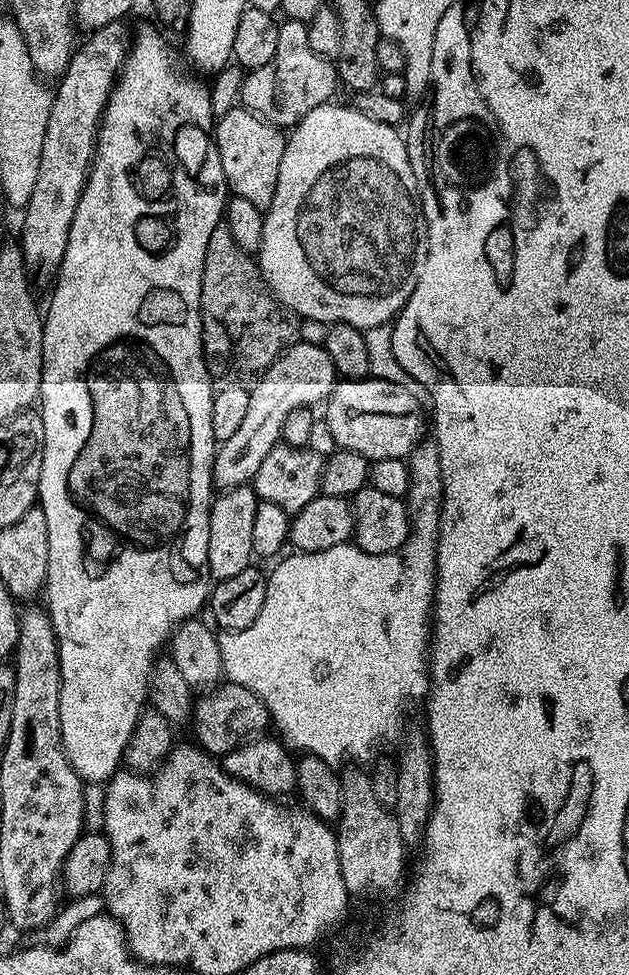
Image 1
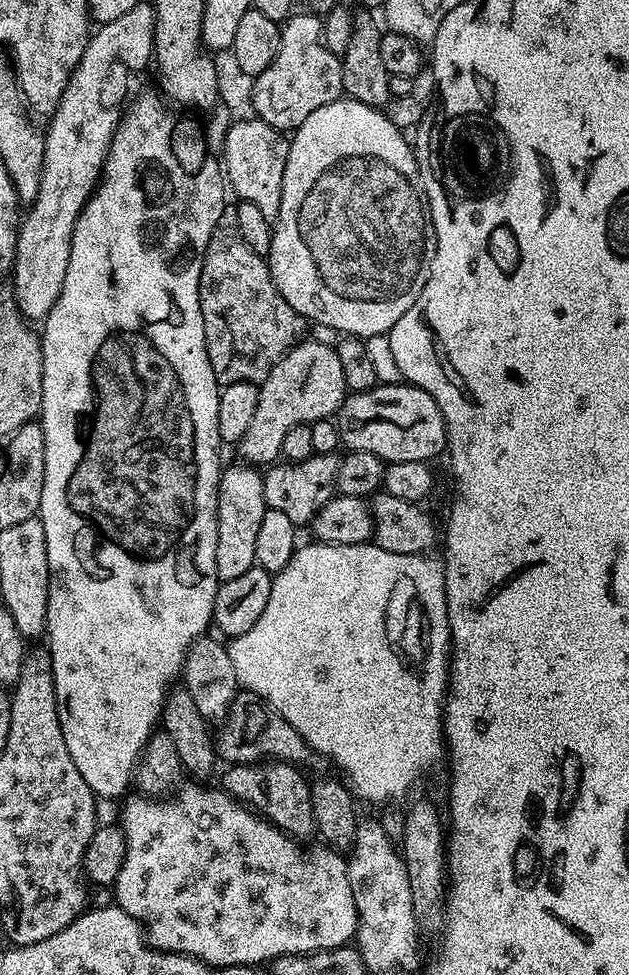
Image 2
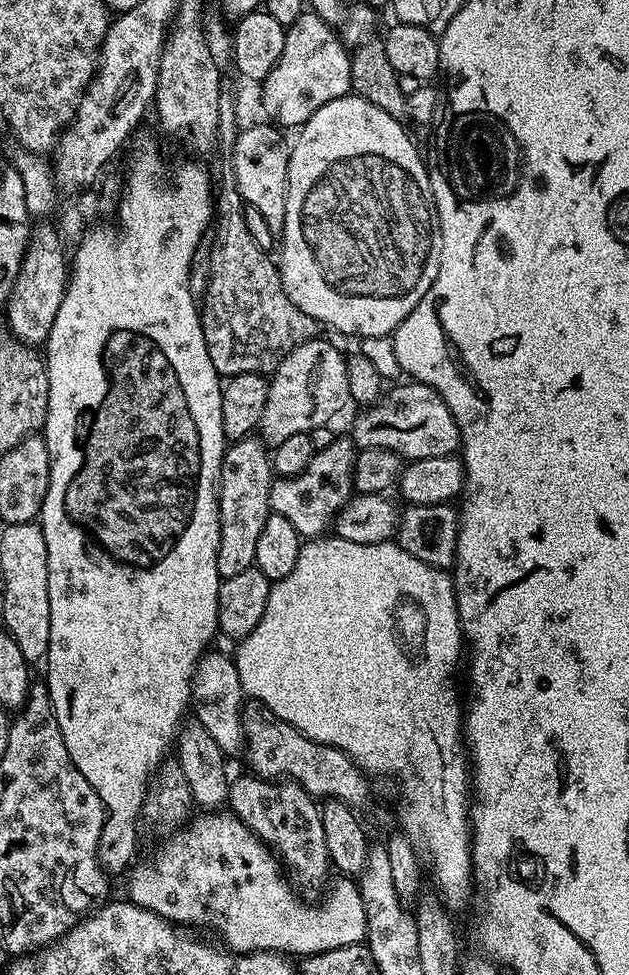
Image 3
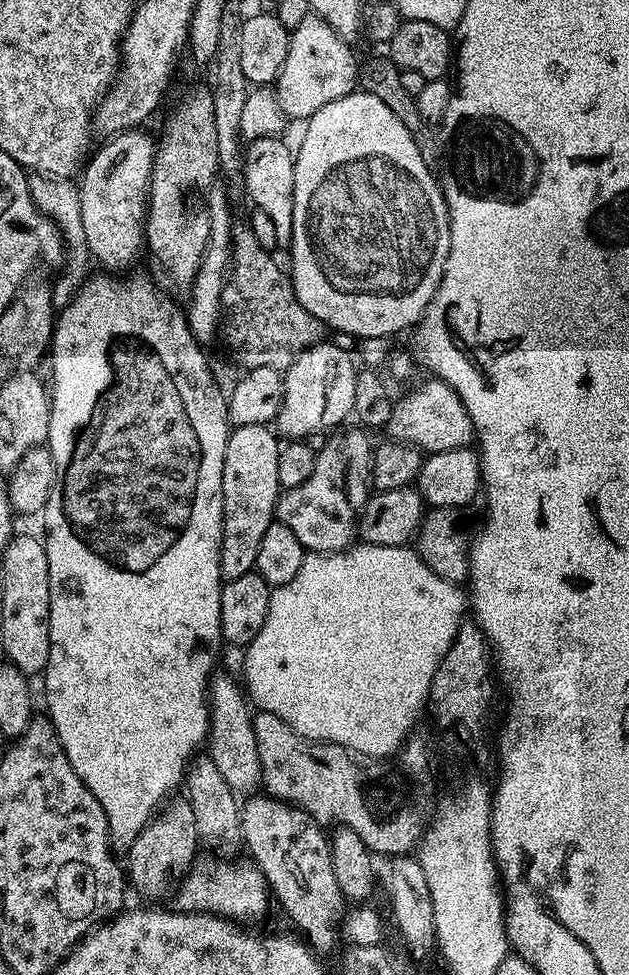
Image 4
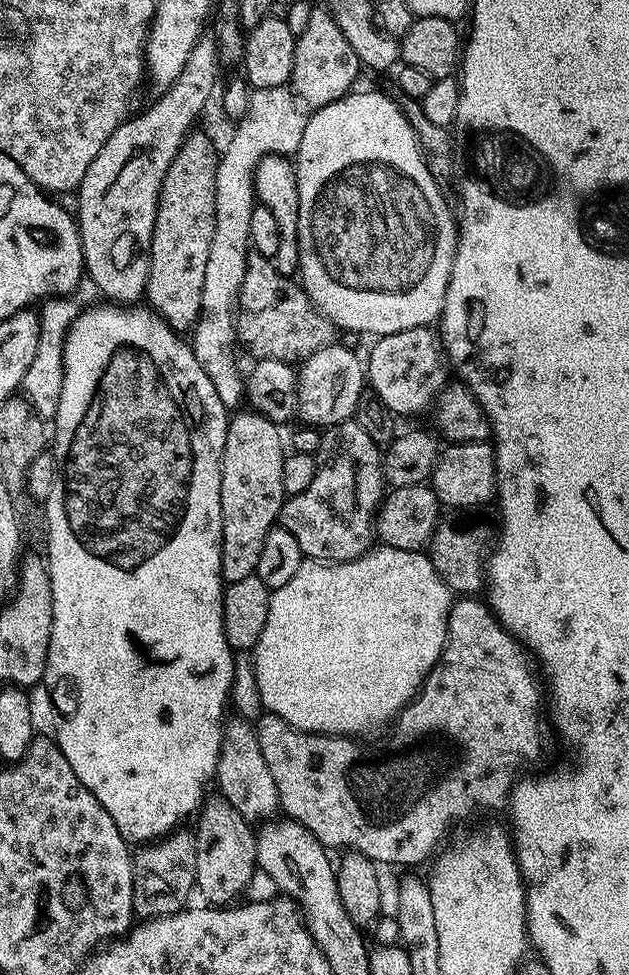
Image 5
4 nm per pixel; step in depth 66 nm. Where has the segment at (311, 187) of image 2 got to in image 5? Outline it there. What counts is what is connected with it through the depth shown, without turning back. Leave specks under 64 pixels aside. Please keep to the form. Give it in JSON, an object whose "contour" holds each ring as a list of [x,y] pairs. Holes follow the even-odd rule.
{"contour":[[[353,90],[348,95],[315,109],[304,121],[304,133],[300,148],[294,153],[296,181],[298,182],[298,246],[300,247],[299,283],[310,302],[337,329],[348,332],[369,332],[372,338],[394,334],[398,330],[427,328],[439,321],[444,310],[444,299],[448,283],[452,277],[452,263],[456,257],[458,224],[451,212],[449,201],[438,190],[434,178],[424,161],[424,154],[416,140],[410,122],[404,117],[396,100],[383,96],[380,92],[359,92]]]}

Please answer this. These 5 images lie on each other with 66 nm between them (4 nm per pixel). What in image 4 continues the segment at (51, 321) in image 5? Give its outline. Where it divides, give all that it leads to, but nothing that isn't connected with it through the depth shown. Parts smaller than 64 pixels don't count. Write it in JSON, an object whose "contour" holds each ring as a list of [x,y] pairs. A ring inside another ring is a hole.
{"contour":[[[39,174],[31,175],[28,179],[31,198],[44,216],[50,217],[59,225],[65,243],[65,263],[56,284],[53,283],[52,304],[58,310],[63,310],[81,290],[81,286],[89,279],[88,266],[91,262],[91,252],[86,242],[86,232],[82,223],[82,206],[79,187],[69,179],[62,180],[56,177],[47,178]]]}

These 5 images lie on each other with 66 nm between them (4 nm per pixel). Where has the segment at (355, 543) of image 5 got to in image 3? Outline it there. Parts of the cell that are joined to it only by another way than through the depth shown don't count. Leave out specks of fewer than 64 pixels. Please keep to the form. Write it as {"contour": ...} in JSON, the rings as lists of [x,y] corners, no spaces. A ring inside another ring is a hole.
{"contour":[[[337,435],[330,446],[318,448],[310,466],[297,476],[281,476],[270,486],[270,509],[282,514],[298,530],[302,538],[320,538],[336,523],[336,515],[348,505],[354,495],[352,479],[358,449],[347,435]]]}

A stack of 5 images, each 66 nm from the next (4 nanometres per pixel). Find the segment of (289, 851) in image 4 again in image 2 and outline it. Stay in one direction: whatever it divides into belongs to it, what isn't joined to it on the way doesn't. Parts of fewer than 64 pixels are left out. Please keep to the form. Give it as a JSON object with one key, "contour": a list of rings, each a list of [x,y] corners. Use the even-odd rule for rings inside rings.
{"contour":[[[269,758],[259,764],[233,764],[227,770],[229,772],[224,776],[222,787],[235,800],[269,820],[293,840],[307,841],[307,836],[316,832],[310,806],[312,789],[309,781],[304,781],[304,776],[300,773],[303,771],[297,765]]]}

